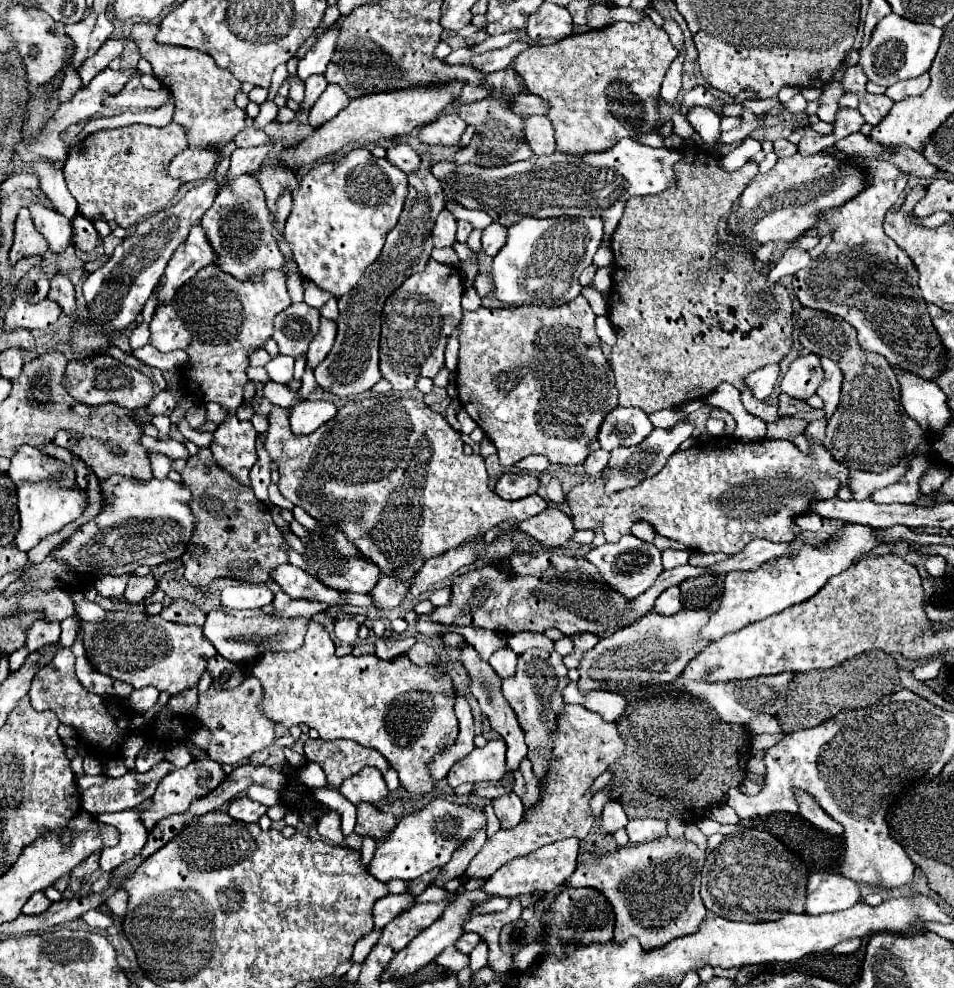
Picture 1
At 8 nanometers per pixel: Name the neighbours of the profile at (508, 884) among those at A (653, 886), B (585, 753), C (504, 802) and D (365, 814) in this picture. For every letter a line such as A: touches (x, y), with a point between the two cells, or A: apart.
A: touches (570, 875)
B: touches (533, 851)
C: apart
D: apart

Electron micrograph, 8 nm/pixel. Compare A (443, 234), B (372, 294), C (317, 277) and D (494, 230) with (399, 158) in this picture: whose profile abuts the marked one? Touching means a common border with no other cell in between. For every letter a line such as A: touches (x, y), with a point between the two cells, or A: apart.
A: apart
B: touches (416, 167)
C: touches (395, 165)
D: apart

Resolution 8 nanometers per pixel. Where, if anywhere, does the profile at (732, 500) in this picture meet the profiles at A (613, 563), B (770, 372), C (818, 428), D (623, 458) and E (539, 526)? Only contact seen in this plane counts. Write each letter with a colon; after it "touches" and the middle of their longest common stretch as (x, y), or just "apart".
A: touches (618, 539)
B: apart
C: touches (813, 437)
D: touches (639, 482)
E: touches (572, 522)

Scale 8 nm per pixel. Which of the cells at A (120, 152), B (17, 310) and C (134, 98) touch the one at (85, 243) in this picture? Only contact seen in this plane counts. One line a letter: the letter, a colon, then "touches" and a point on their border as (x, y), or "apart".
A: touches (86, 218)
B: apart
C: apart

